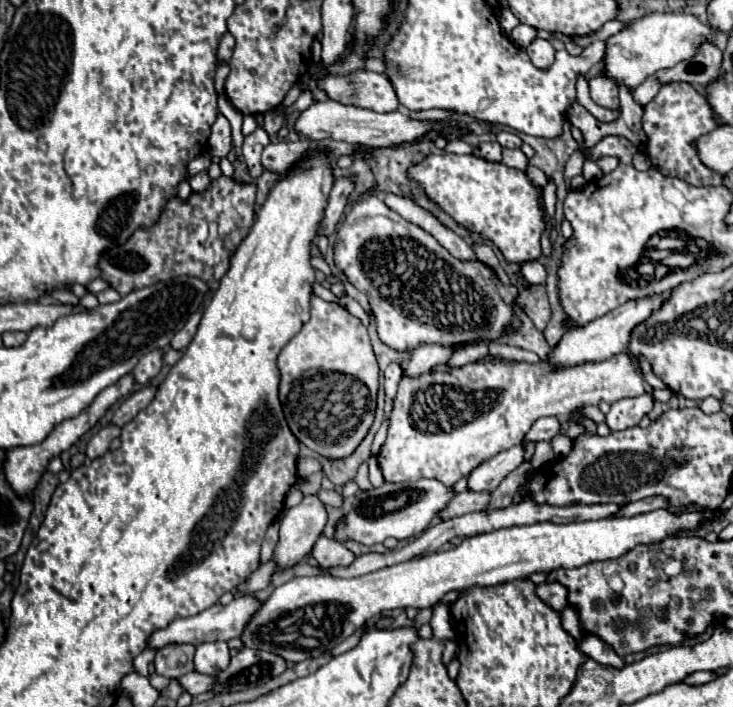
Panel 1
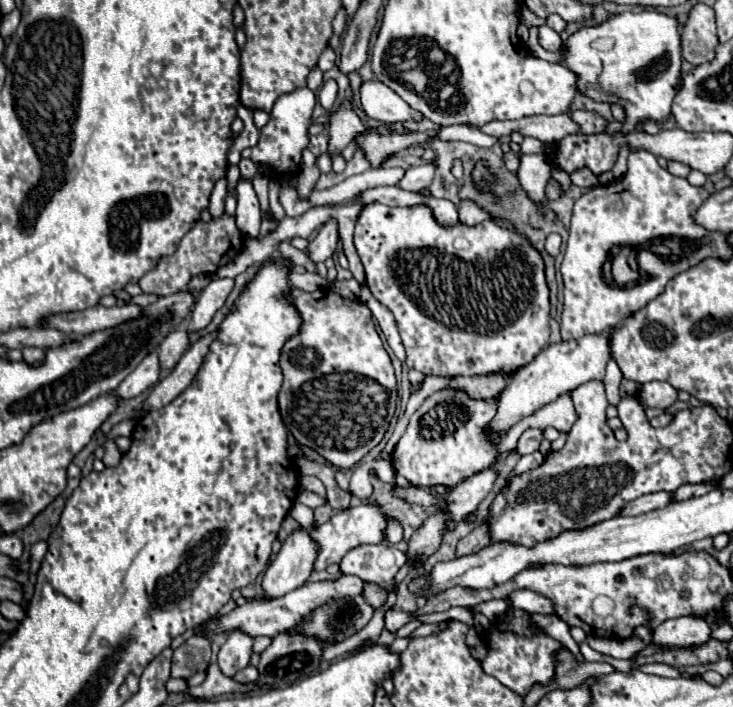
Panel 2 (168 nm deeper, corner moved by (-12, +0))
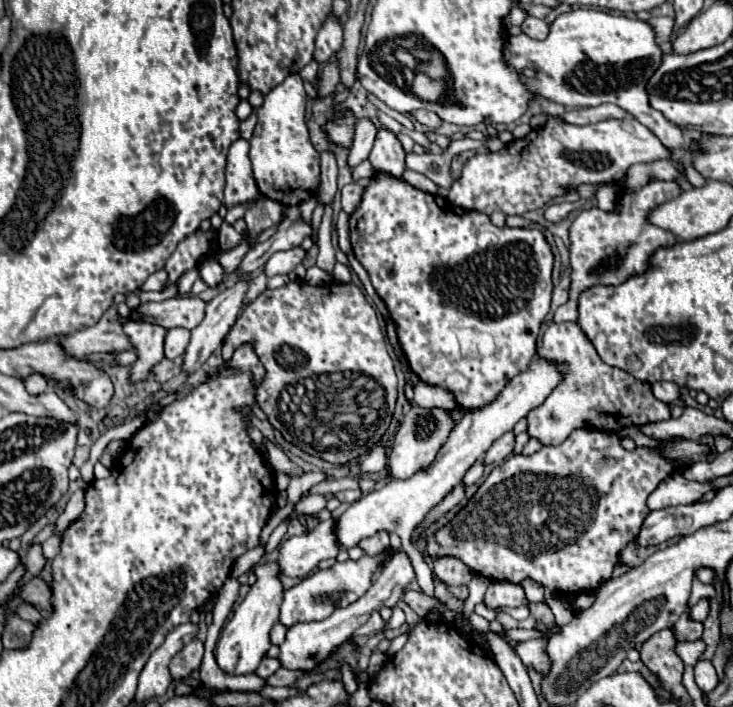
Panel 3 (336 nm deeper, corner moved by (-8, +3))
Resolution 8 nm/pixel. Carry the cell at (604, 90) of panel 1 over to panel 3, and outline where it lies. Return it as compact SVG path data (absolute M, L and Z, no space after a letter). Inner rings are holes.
M650 181L646 187L634 193L622 193L616 201L612 213L600 209L582 211L570 227L570 267L572 267L572 287L570 299L554 313L554 323L576 321L576 301L578 295L594 285L618 285L634 273L642 273L648 267L648 257L658 247L668 247L676 243L676 237L660 227L654 227L646 221L646 215L656 205L674 199L680 195L680 187L674 181Z

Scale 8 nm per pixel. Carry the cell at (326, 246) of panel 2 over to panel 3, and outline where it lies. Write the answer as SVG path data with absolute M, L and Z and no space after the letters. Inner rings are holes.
M294 247L290 251L280 251L280 253L274 253L268 263L264 265L264 273L268 277L274 277L274 275L288 275L298 263L302 263L302 259L306 257L306 253L300 249L300 247Z

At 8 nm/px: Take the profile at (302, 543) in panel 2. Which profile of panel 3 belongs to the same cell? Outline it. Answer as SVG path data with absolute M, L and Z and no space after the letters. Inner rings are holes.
M260 563L256 567L256 583L250 587L246 599L238 605L232 619L224 625L216 643L216 663L226 675L250 675L258 669L262 657L266 657L270 643L270 629L280 619L280 603L284 597L280 585L278 563Z

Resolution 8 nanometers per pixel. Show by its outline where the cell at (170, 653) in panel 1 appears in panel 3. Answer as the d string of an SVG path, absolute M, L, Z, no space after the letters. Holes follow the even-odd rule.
M198 639L190 641L180 653L176 653L176 657L172 657L170 675L172 677L188 677L192 671L196 671L200 667L202 655L204 655L204 645Z

